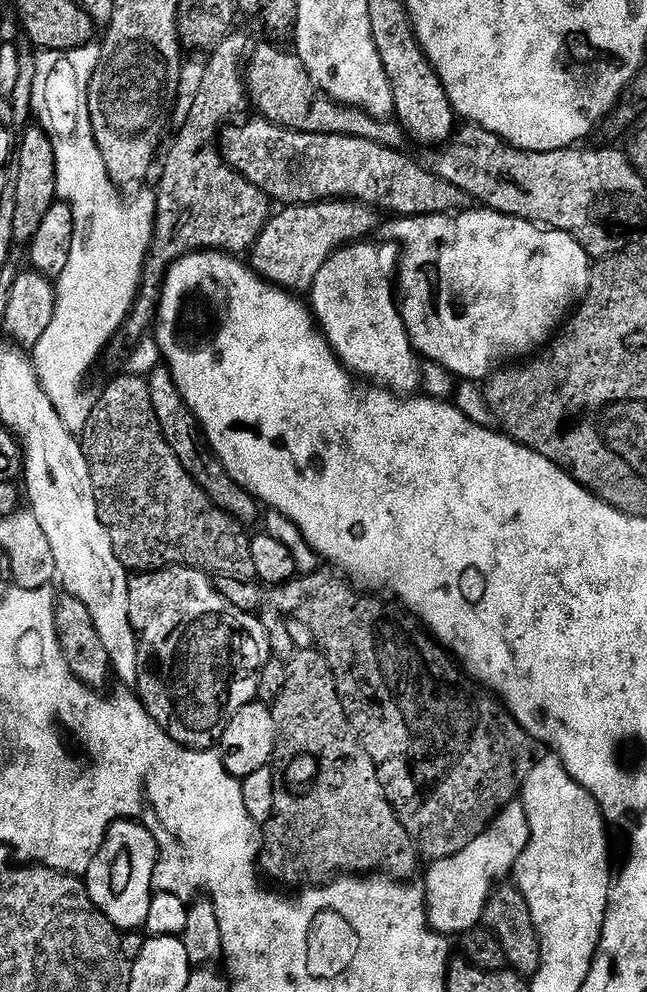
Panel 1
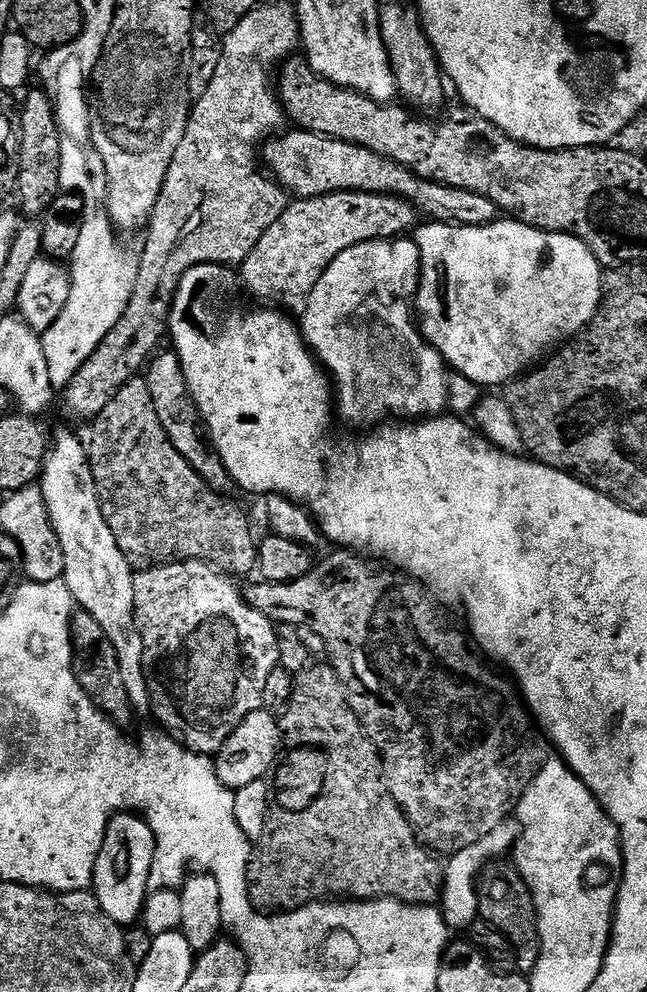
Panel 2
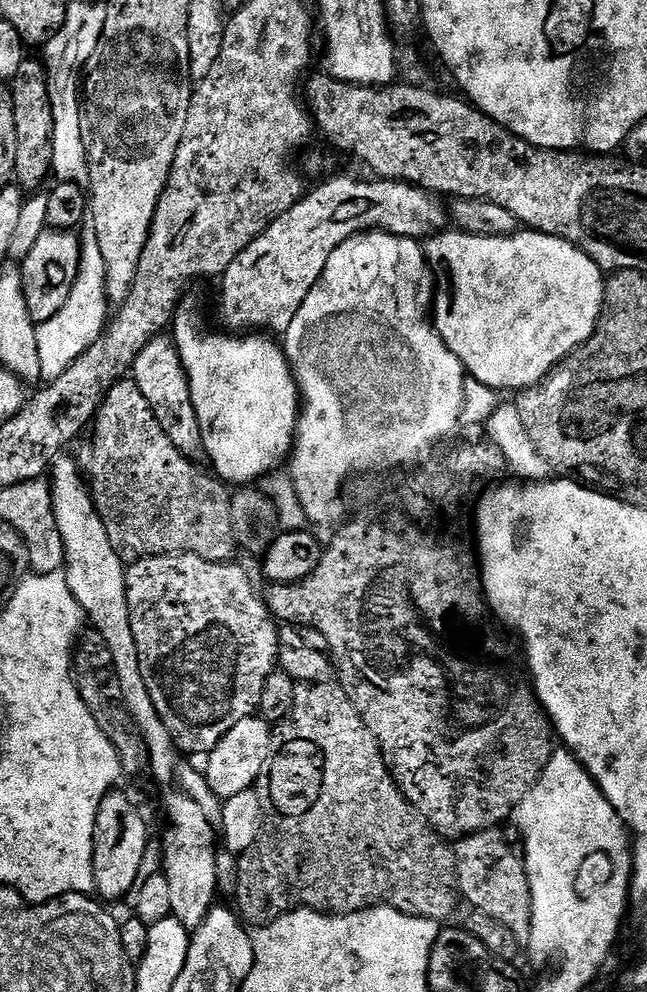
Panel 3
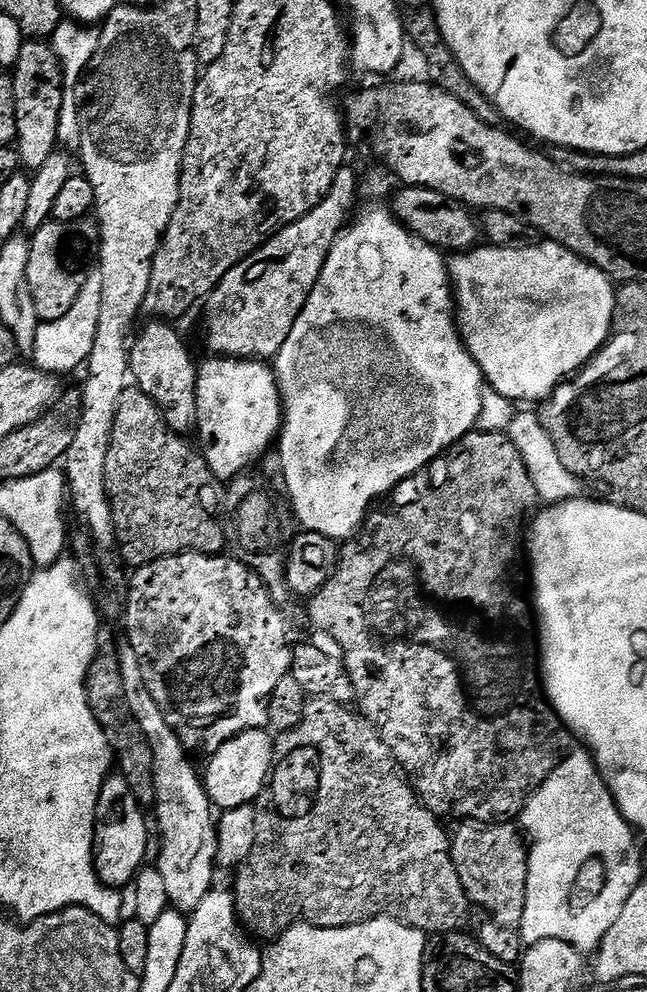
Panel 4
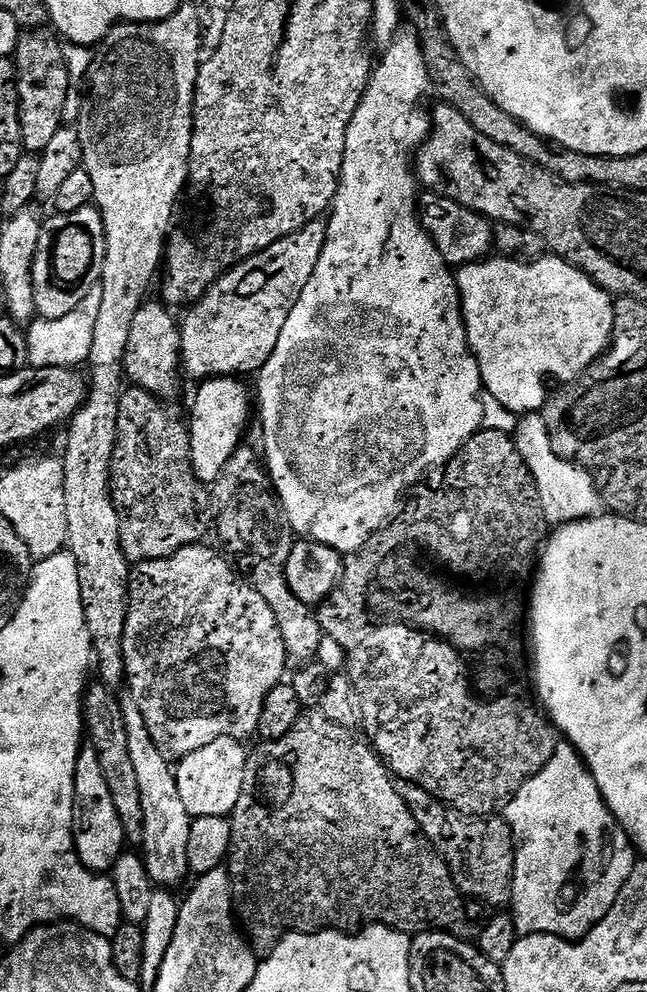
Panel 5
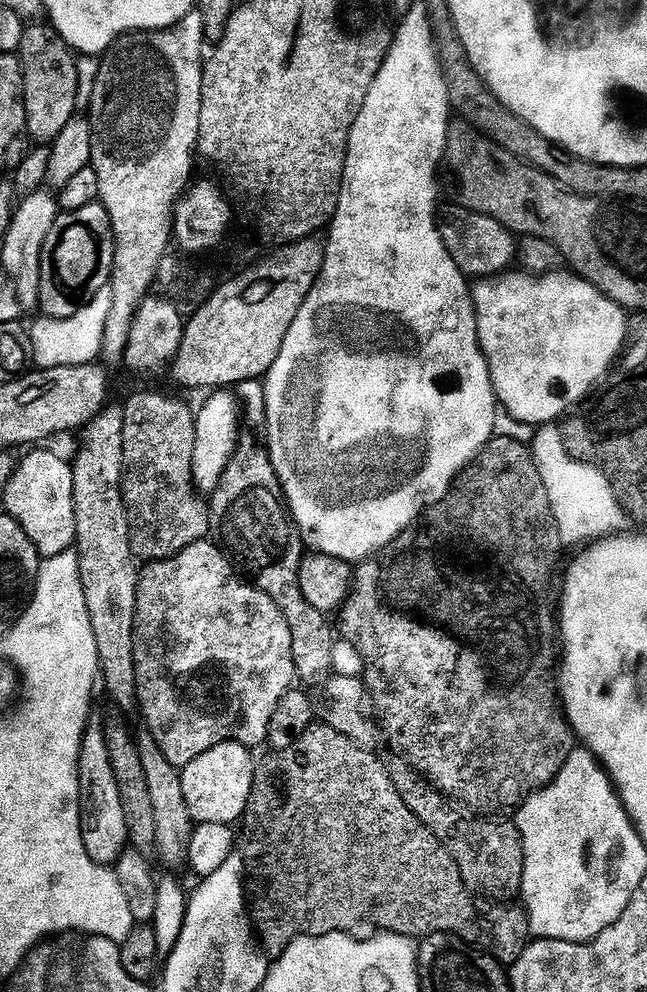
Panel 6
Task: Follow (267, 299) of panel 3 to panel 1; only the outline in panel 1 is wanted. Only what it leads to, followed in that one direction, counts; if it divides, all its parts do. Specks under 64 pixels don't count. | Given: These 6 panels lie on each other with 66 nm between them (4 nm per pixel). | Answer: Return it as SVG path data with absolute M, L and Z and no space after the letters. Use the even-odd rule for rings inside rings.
M343 198L339 200L322 200L319 204L297 204L295 206L281 207L279 211L269 219L268 225L260 231L260 237L258 237L255 244L252 245L250 249L250 257L252 256L252 260L250 259L251 267L259 276L267 280L269 284L281 290L287 290L293 294L307 293L309 289L311 289L314 278L318 274L318 270L322 270L322 266L331 258L333 252L337 251L341 246L347 245L349 242L360 242L365 238L371 237L368 235L376 228L376 216L378 216L377 209L373 208L371 204L363 204L361 200L345 200Z

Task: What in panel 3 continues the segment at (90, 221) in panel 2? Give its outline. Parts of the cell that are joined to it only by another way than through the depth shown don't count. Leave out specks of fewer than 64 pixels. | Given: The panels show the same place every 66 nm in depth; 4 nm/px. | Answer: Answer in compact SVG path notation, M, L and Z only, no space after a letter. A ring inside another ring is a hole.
M88 226L83 229L80 242L80 269L74 282L74 290L70 290L70 298L66 298L66 306L54 318L39 325L36 330L38 338L38 362L42 362L41 377L45 381L56 380L73 364L105 330L110 320L110 301L106 292L106 262L102 258L102 246L98 246L96 231Z

